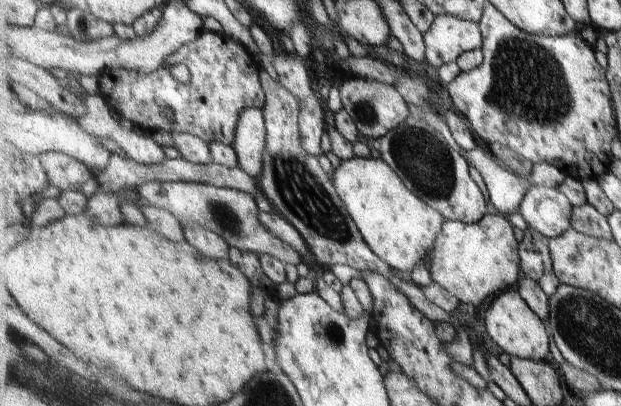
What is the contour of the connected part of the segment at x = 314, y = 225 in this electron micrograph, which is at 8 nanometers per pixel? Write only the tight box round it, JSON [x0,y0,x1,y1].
[260,68,458,330]

